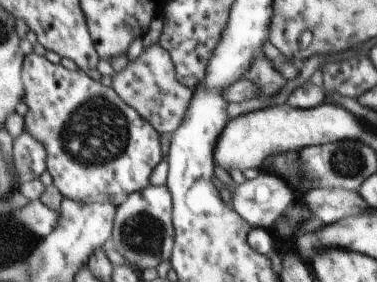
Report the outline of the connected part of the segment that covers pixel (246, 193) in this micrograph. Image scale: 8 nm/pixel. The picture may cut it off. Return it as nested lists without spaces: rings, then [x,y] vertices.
[[[266,171],[241,183],[231,193],[233,210],[243,220],[252,227],[270,231],[295,203],[293,199],[300,197],[284,180]]]

